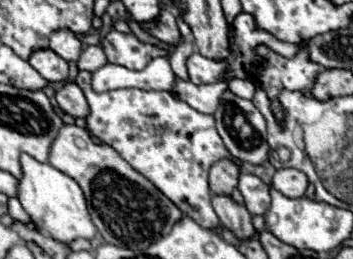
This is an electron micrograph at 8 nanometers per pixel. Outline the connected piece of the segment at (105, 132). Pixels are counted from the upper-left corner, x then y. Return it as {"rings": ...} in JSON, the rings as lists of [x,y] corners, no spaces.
{"rings":[[[80,71],[76,79],[90,105],[90,115],[86,117],[88,129],[114,147],[140,175],[150,179],[184,215],[192,217],[204,229],[220,227],[208,195],[208,169],[218,159],[234,157],[224,147],[214,117],[194,111],[168,91],[116,89],[94,93],[90,77],[90,73]]]}

